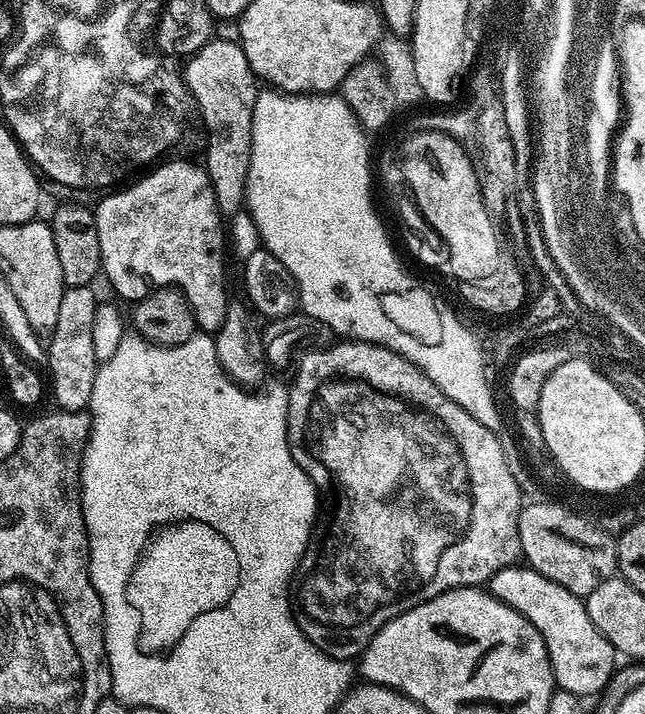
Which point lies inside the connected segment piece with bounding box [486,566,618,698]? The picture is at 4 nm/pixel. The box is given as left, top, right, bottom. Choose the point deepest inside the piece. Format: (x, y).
(583, 660)

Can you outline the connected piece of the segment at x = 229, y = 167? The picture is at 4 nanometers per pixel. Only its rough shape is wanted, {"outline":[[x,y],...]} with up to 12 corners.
{"outline":[[239,44],[187,57],[221,213],[241,211],[258,77]]}

